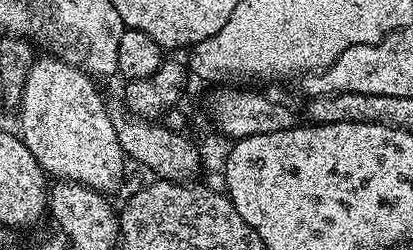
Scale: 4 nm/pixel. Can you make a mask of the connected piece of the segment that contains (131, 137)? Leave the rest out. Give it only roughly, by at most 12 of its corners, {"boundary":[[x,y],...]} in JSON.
{"boundary":[[107,100],[124,157],[156,177],[191,182],[199,148],[183,132]]}

